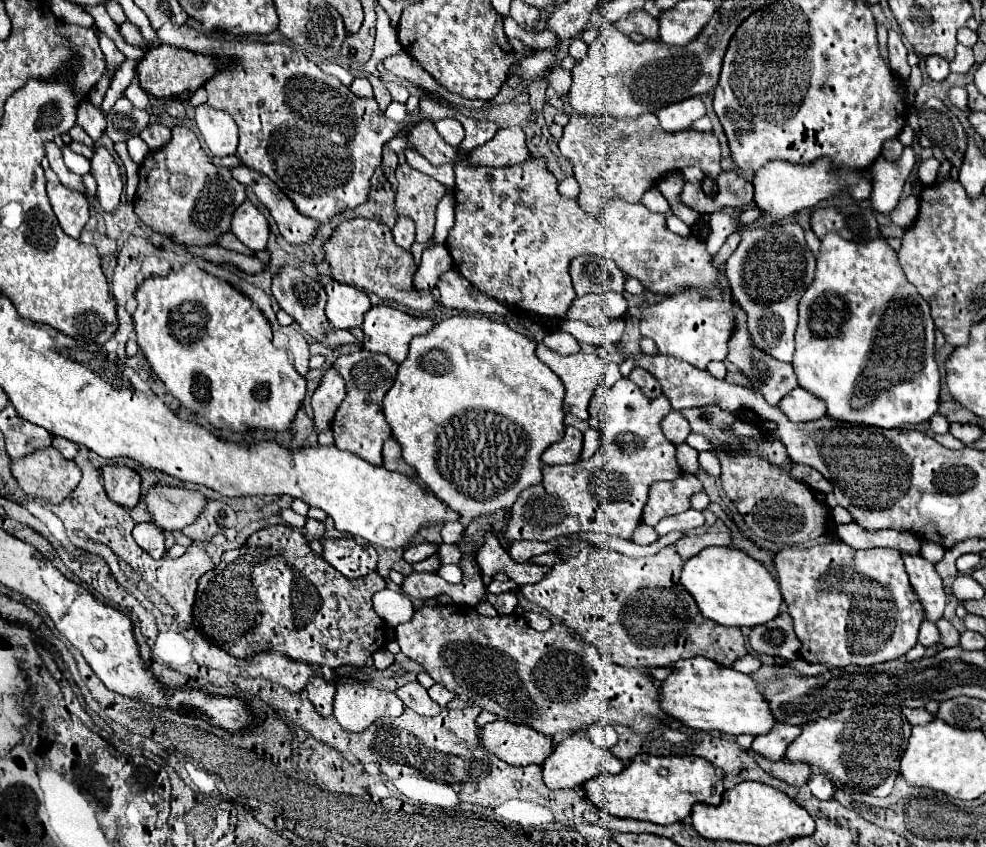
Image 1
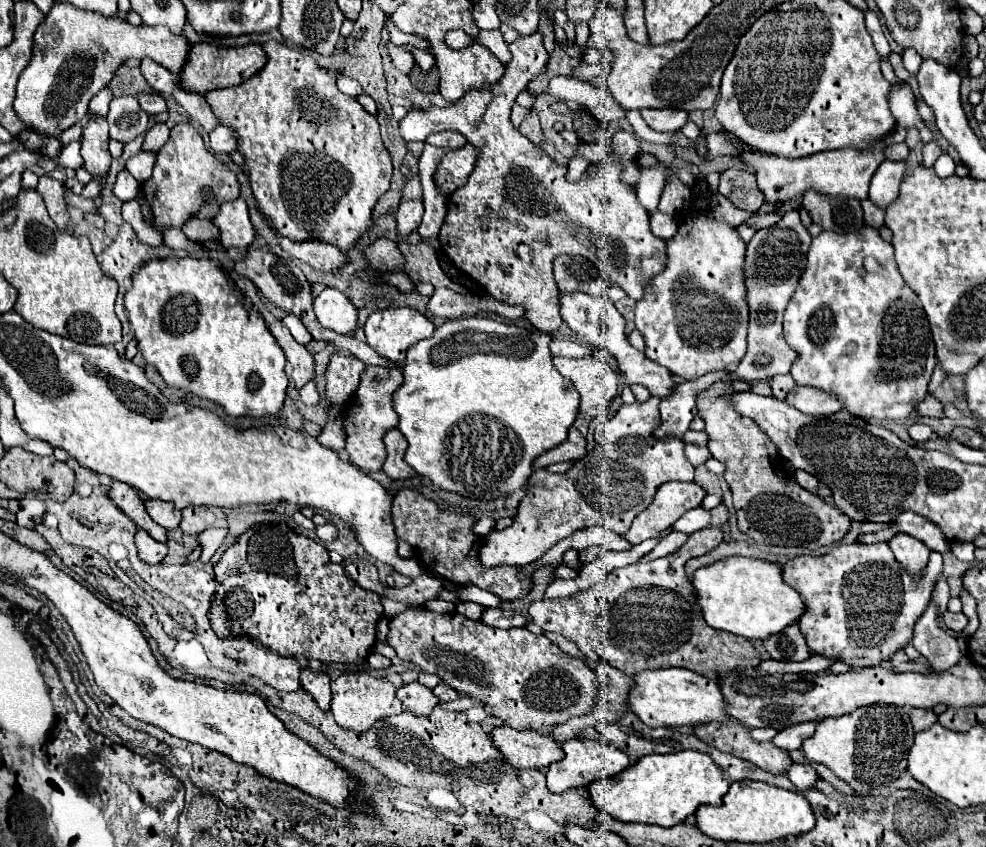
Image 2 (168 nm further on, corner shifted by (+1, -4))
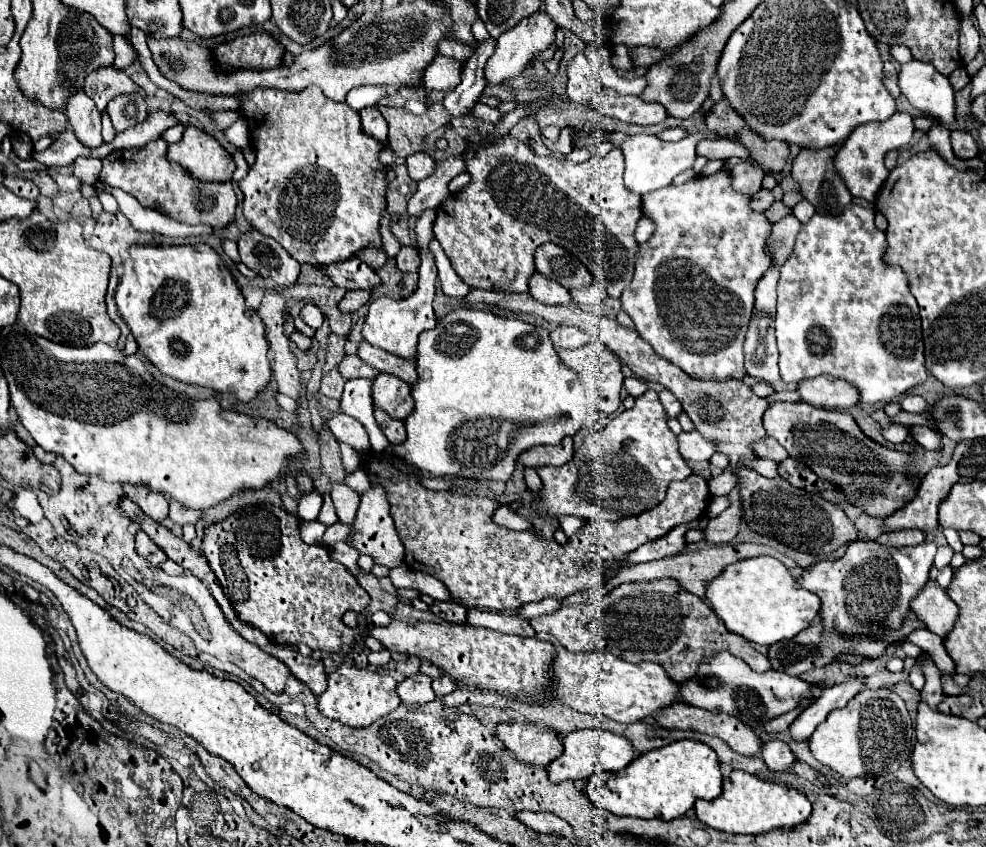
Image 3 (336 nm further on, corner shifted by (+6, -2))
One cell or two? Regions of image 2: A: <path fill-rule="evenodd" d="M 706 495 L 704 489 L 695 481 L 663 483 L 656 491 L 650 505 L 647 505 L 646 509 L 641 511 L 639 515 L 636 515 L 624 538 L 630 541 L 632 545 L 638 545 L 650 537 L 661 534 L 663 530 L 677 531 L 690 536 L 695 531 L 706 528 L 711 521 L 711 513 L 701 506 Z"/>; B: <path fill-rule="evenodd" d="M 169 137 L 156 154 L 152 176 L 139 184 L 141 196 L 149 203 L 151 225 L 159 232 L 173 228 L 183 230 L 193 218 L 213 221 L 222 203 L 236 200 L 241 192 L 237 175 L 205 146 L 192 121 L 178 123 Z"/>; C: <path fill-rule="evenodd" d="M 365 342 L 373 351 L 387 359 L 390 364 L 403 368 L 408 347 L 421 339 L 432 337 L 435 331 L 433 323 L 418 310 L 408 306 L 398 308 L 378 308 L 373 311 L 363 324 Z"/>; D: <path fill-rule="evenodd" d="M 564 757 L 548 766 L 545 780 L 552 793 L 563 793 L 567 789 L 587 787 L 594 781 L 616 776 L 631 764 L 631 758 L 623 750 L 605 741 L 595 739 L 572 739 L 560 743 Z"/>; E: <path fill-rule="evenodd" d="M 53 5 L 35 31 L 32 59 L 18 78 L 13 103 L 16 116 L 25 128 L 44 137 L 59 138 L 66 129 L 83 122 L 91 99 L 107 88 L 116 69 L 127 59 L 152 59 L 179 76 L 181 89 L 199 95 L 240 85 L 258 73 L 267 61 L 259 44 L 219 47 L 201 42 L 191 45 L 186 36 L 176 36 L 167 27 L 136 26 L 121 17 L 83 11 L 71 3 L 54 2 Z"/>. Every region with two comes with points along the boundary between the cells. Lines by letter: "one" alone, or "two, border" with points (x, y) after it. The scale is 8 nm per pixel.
A: two, border (700, 506), (686, 510), (664, 529)
B: one
C: one
D: one
E: two, border (191, 45), (185, 60), (178, 75)

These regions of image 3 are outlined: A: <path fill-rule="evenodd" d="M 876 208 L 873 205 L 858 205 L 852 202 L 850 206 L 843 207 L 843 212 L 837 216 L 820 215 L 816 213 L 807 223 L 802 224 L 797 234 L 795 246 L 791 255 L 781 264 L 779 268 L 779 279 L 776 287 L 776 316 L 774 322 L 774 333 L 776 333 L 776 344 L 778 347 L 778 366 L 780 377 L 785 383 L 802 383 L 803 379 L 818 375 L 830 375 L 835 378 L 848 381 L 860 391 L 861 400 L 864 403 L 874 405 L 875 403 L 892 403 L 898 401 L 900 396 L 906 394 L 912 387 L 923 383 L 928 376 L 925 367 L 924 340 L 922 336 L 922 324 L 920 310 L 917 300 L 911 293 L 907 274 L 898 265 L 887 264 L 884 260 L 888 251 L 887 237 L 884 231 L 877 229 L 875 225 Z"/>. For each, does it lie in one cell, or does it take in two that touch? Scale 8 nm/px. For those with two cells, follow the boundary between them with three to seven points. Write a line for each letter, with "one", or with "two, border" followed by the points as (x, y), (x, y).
A: one

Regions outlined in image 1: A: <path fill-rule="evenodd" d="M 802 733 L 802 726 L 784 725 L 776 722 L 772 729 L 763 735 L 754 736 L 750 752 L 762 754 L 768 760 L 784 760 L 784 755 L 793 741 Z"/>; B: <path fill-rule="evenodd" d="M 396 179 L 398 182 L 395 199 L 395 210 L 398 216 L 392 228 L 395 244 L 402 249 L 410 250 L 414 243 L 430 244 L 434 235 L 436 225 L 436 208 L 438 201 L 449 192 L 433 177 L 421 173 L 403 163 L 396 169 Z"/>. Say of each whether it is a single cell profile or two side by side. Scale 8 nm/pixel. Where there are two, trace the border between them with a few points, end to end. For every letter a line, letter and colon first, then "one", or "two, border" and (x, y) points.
A: one
B: two, border (398, 215), (405, 214), (414, 223), (415, 242)

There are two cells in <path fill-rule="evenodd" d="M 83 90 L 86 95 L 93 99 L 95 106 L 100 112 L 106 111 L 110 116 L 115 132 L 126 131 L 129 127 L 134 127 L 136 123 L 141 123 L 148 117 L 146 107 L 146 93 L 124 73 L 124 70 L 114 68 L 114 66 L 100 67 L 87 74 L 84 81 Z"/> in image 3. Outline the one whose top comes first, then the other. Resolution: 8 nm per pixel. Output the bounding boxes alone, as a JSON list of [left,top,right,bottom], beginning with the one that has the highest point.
[[83,66,138,112],[106,88,148,133]]

